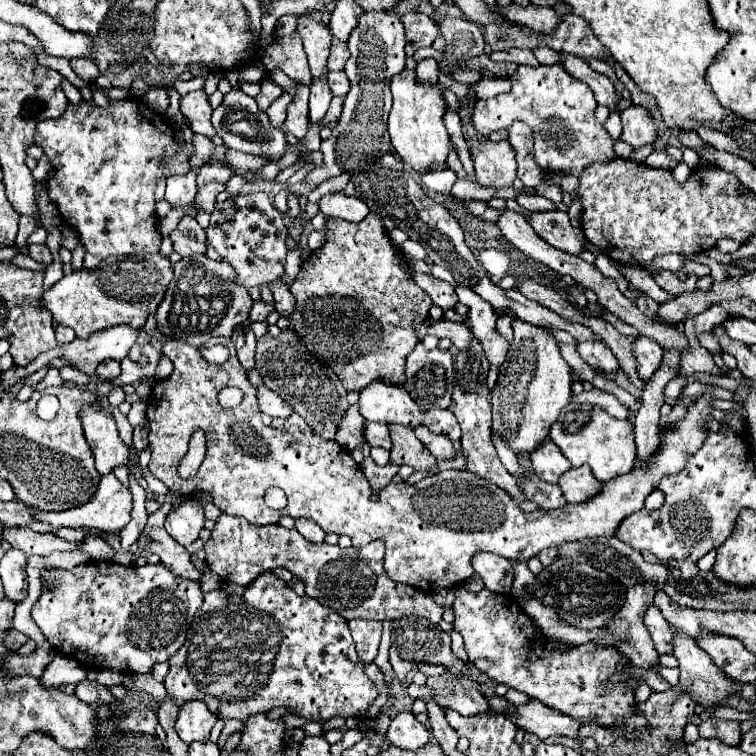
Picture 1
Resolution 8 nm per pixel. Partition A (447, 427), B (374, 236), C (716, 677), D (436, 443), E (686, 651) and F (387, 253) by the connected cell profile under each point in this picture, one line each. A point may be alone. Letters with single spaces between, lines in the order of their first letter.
A
B F
C E
D

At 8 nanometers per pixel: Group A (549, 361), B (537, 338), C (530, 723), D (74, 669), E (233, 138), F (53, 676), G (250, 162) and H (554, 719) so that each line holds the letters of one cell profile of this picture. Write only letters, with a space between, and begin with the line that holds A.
A B
C H
D F
E
G

